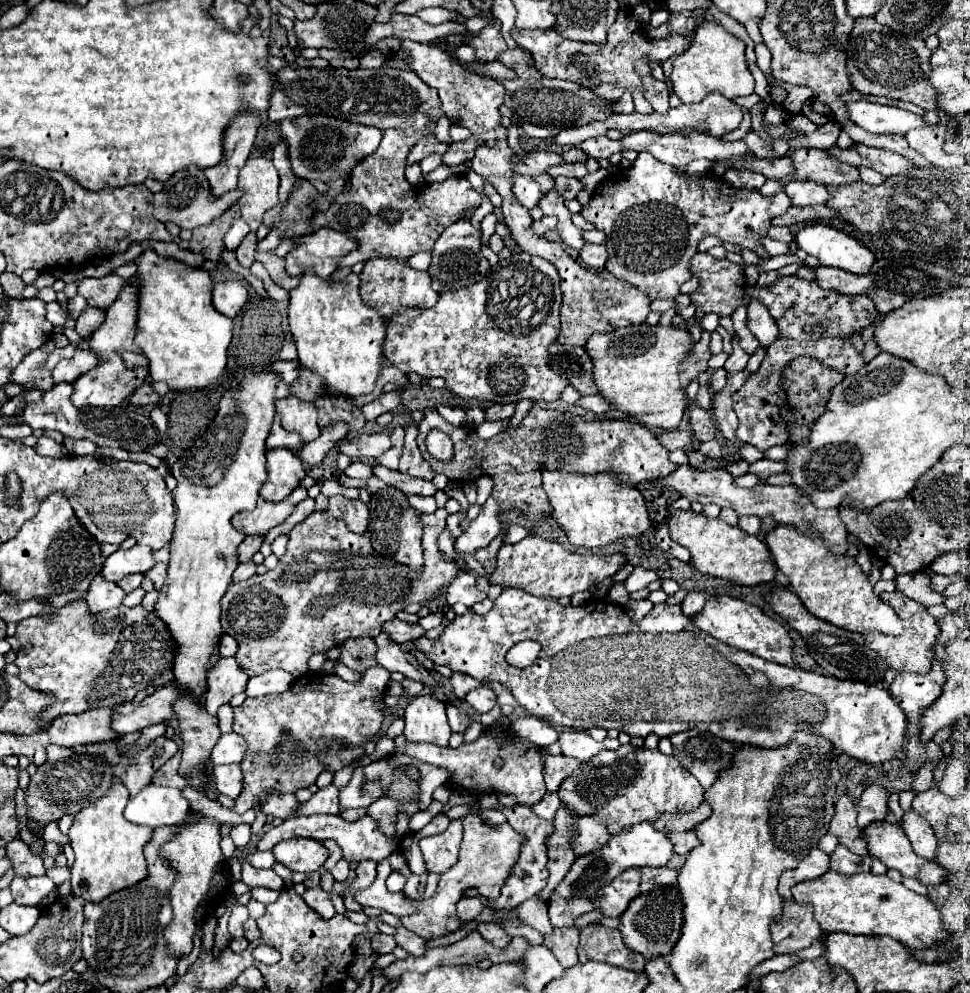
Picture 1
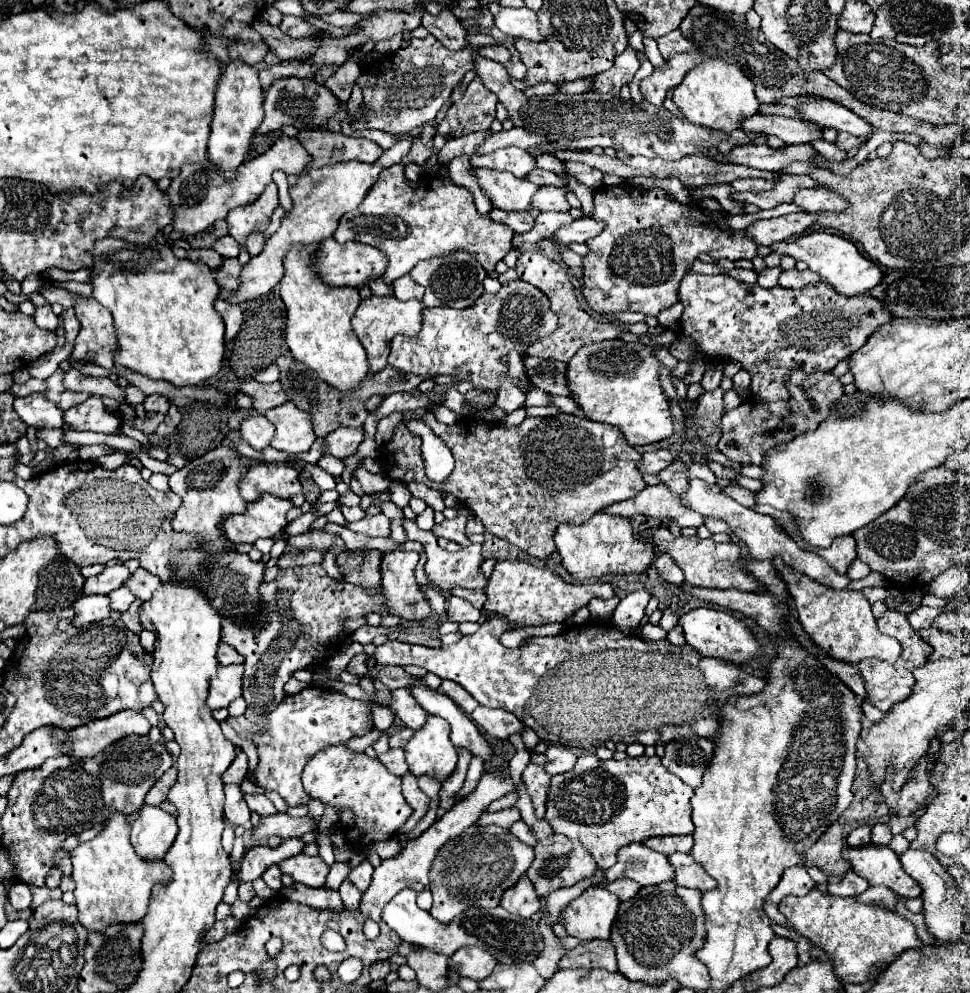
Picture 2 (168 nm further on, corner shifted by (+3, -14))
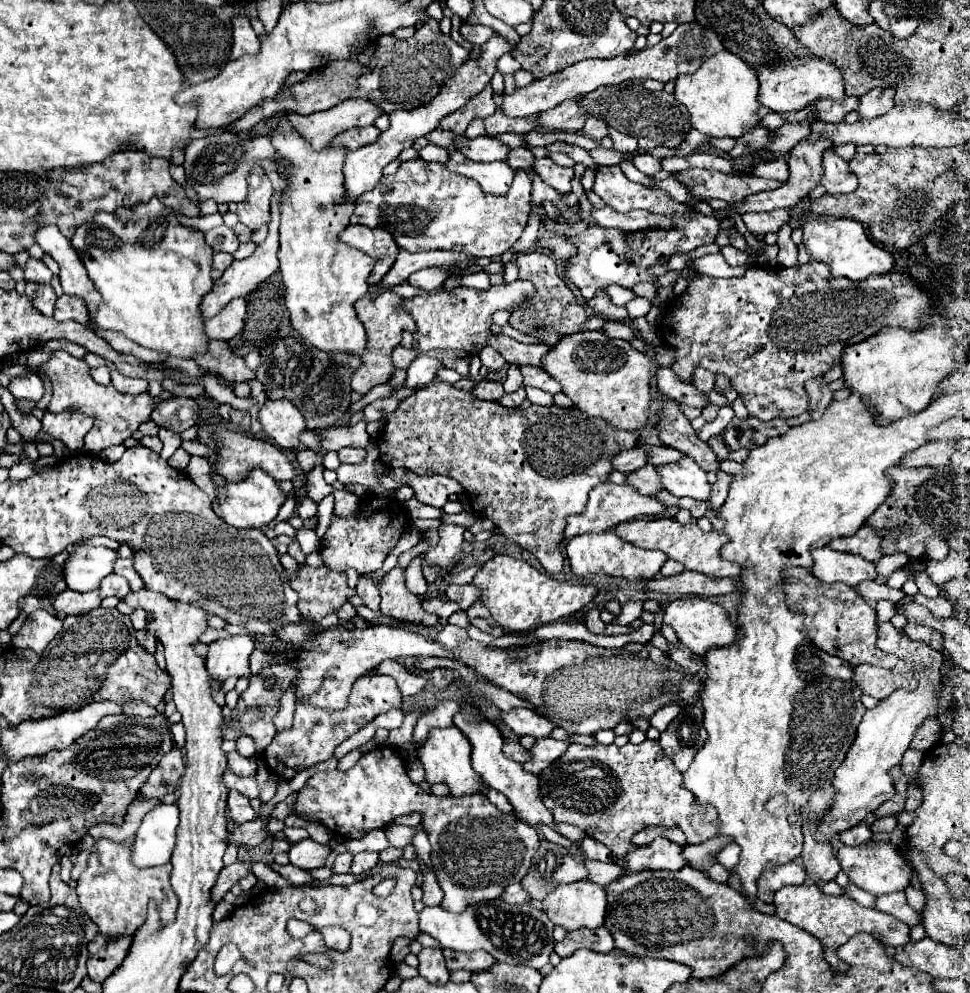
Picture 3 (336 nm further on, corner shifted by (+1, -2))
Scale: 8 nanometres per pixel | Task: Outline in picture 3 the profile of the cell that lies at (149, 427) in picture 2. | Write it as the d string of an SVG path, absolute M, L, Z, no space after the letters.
M53 352L53 356L41 368L45 376L51 380L51 388L53 388L53 398L51 398L51 404L47 406L47 412L61 412L65 408L77 408L95 418L95 426L85 436L85 448L89 452L99 454L101 450L113 444L123 444L123 440L129 438L141 422L151 420L155 402L149 394L121 394L111 384L109 386L97 384L89 374L91 368L87 368L83 360L73 358L67 352Z

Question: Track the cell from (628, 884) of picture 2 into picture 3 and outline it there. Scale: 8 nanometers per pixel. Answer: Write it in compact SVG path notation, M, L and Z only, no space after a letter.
M587 860L587 870L589 870L589 876L587 880L595 882L595 884L611 884L615 880L619 880L623 876L623 868L619 868L615 862L597 862L597 860Z

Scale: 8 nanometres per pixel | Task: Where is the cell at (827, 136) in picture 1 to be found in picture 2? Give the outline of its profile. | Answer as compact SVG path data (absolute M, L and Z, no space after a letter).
M839 132L837 136L837 146L841 150L851 150L851 148L859 148L861 144L865 144L867 138L865 136L853 136L853 134L847 134L847 132Z

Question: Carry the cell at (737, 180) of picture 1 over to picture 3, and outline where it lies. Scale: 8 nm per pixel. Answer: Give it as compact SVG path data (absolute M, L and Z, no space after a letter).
M777 158L777 160L771 160L771 162L757 164L751 170L751 174L761 176L761 178L773 178L773 180L779 180L779 182L787 182L789 168L787 168L787 162L783 158Z

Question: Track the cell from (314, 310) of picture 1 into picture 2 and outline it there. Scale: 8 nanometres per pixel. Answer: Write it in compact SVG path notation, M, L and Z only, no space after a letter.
M295 244L285 256L285 276L279 282L279 294L287 306L285 340L295 360L313 368L327 384L337 390L353 390L369 370L365 348L349 322L361 302L361 296L357 288L335 288L321 282L317 272L311 270L317 250L319 244Z

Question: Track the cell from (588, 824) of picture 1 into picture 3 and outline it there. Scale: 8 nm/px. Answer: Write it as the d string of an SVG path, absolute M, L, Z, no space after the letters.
M541 840L533 864L521 884L533 900L543 900L557 886L579 882L583 878L587 878L585 856L571 854L559 844Z

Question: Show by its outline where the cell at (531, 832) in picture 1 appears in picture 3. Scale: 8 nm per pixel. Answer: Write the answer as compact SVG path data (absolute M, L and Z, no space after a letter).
M521 884L507 886L501 898L505 902L509 902L509 904L529 904L531 902L531 896L527 896L527 892L523 892L523 886Z

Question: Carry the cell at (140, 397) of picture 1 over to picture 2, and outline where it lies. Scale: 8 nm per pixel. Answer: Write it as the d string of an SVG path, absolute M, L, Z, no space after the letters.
M158 394L148 396L143 402L144 409L147 413L166 414L170 405L169 399Z

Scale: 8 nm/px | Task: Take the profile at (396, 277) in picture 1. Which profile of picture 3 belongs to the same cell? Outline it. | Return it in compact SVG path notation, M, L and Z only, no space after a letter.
M387 290L387 292L379 294L375 300L371 300L367 296L359 298L355 302L355 310L357 310L357 318L361 320L361 324L365 326L365 332L367 332L367 352L361 358L363 366L355 372L355 378L351 380L351 388L355 392L367 394L373 386L385 384L389 380L389 376L393 374L391 352L401 342L401 332L403 330L411 330L411 332L415 330L415 320L403 308L403 298L397 296L393 290Z

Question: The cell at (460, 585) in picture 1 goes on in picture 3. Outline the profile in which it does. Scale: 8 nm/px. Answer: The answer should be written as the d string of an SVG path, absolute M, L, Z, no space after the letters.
M429 598L429 600L425 600L423 608L425 608L427 612L437 614L439 618L449 618L453 612L459 612L459 610L461 610L459 604L455 604L455 602L451 602L451 600L439 600L439 598Z

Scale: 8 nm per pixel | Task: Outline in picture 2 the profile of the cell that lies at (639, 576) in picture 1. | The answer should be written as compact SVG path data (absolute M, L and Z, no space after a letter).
M635 590L629 596L625 596L613 612L611 626L623 634L637 632L639 622L645 616L645 608L647 608L649 598L651 598L651 594L645 590Z

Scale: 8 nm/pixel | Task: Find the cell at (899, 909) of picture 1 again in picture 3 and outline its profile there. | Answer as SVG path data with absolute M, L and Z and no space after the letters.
M801 884L801 886L783 886L779 892L775 892L775 902L773 904L777 908L775 914L779 918L791 922L797 928L803 928L805 932L809 932L809 934L813 934L821 940L823 950L825 950L825 960L839 974L847 972L849 964L839 960L837 948L841 944L845 944L847 940L851 940L859 932L869 932L869 934L879 932L883 936L883 944L891 944L891 946L903 946L911 940L909 938L911 928L905 922L897 920L895 916L879 912L875 908L863 908L863 906L855 904L855 900L847 898L845 894L839 894L839 896L823 894L817 886L805 886L805 884Z

